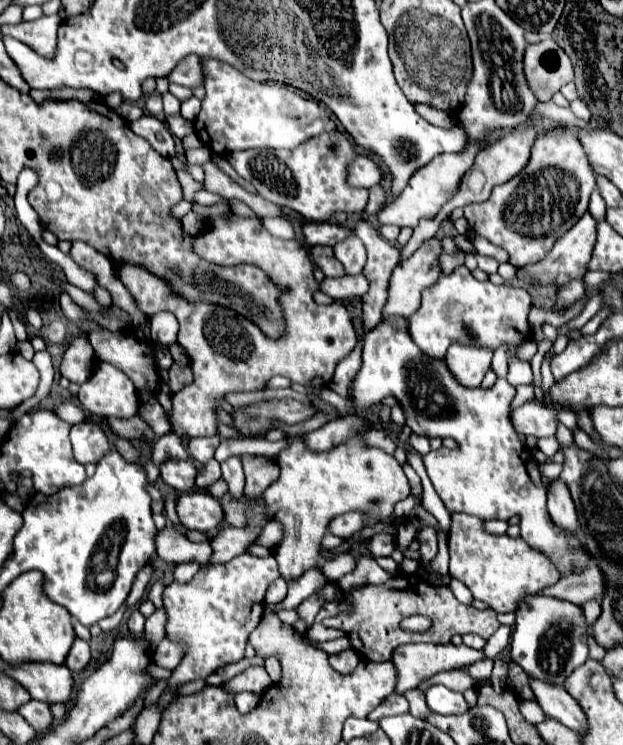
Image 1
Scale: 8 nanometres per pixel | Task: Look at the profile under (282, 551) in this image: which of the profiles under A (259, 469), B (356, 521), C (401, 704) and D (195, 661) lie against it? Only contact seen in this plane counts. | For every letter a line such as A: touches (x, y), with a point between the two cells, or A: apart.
A: touches (274, 481)
B: touches (346, 513)
C: apart
D: touches (277, 564)

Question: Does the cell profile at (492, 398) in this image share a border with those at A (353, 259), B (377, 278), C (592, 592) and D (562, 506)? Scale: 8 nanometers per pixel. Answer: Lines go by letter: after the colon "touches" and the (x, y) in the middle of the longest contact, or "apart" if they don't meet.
A: apart
B: touches (374, 327)
C: touches (580, 570)
D: touches (552, 518)

